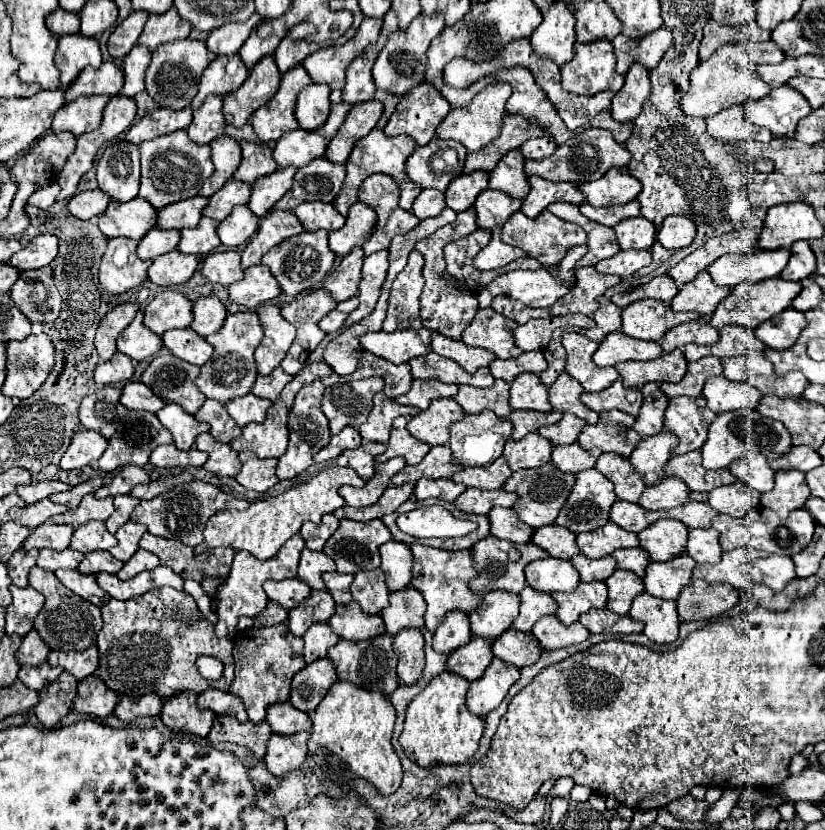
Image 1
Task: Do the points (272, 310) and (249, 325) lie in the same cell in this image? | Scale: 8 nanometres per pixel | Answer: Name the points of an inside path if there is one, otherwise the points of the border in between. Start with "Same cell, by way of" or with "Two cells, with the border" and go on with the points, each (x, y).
Two cells, with the border (255, 310), (255, 312), (258, 314), (260, 325), (262, 326), (263, 331), (262, 342), (258, 345), (258, 348), (255, 352), (255, 362), (259, 374)

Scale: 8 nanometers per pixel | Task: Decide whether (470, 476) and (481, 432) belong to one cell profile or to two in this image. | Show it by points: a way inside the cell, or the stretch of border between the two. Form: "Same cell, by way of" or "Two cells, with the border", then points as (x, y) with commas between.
Two cells, with the border (462, 467), (485, 467), (494, 463), (494, 461), (496, 461), (496, 459), (498, 459), (498, 457), (501, 457), (503, 454)

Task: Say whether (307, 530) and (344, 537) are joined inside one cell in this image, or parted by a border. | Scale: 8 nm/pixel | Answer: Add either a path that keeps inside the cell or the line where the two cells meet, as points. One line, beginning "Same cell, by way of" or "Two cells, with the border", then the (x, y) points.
Two cells, with the border (323, 551), (326, 541), (328, 541), (328, 539), (336, 532), (336, 529), (338, 529), (339, 520)

